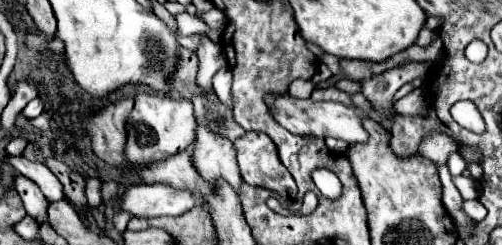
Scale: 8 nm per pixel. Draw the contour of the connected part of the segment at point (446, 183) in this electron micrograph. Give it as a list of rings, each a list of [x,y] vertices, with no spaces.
[[[445,163],[439,165],[439,177],[441,177],[441,183],[443,183],[443,205],[445,205],[447,213],[449,213],[449,215],[453,217],[453,221],[457,221],[457,225],[461,225],[461,227],[473,225],[473,219],[469,219],[465,213],[461,213],[461,211],[463,211],[463,209],[461,209],[463,199],[461,199],[457,187],[453,185],[451,173],[449,173],[449,169],[447,169]]]

